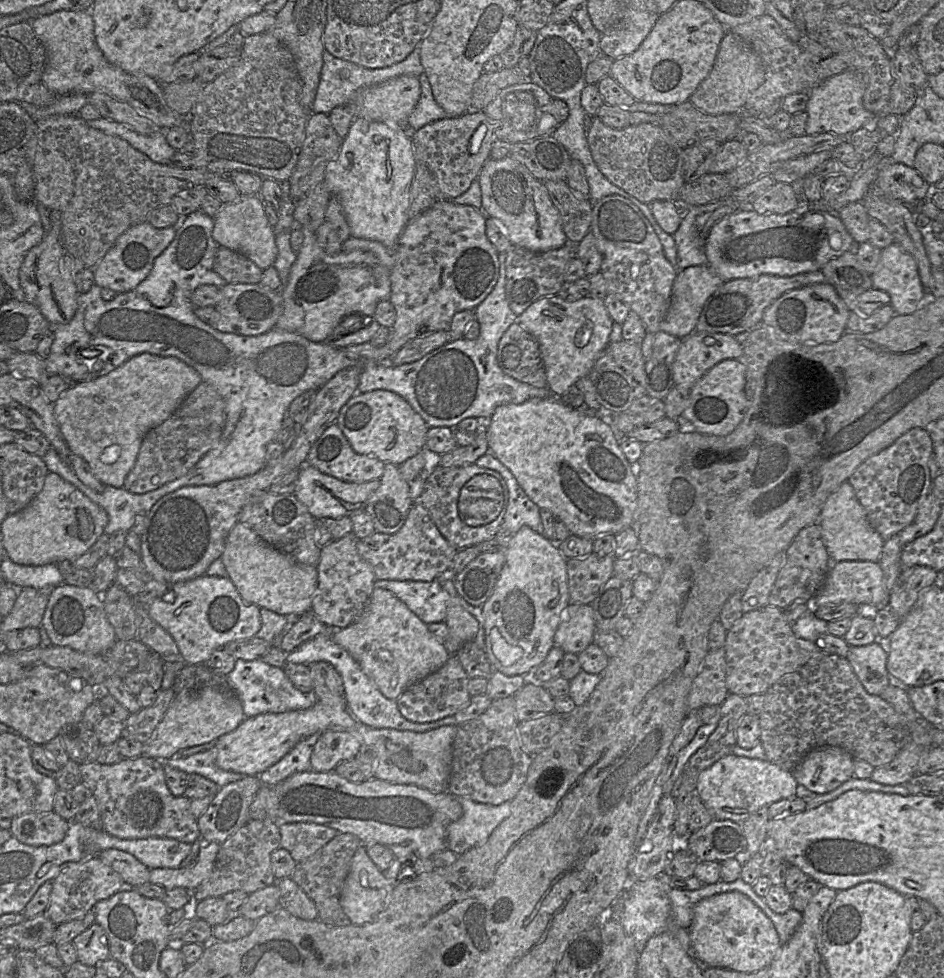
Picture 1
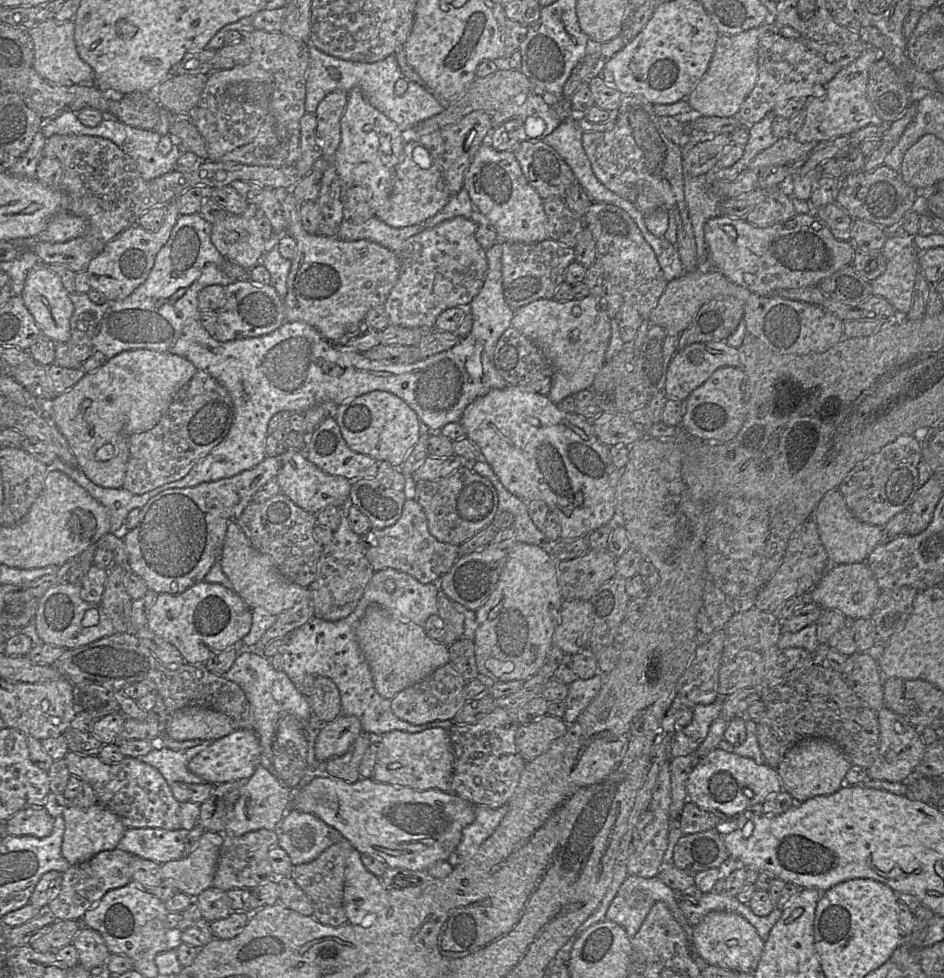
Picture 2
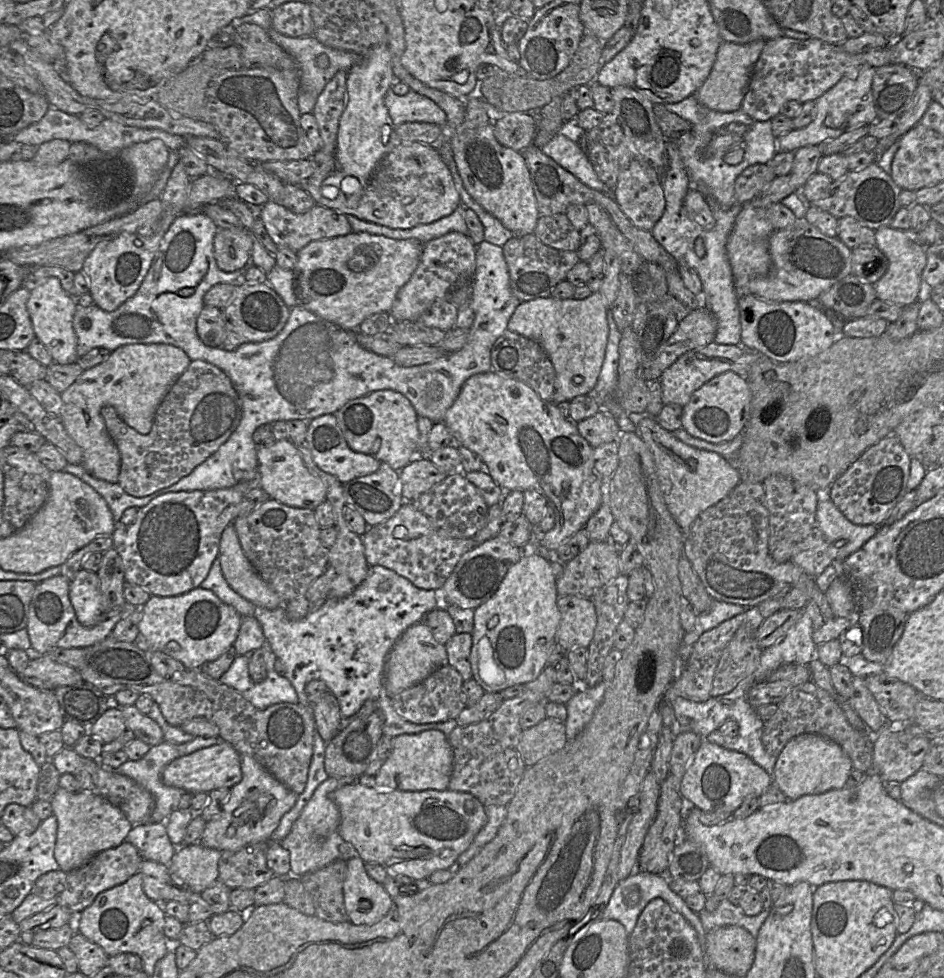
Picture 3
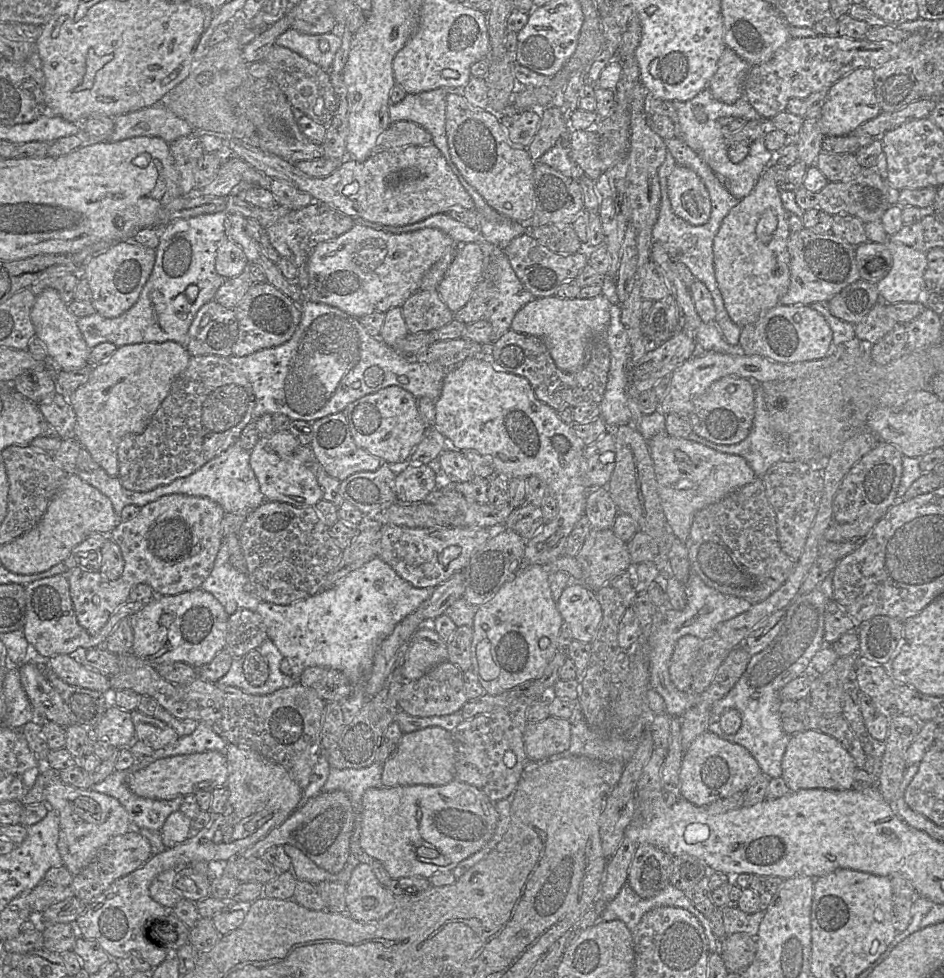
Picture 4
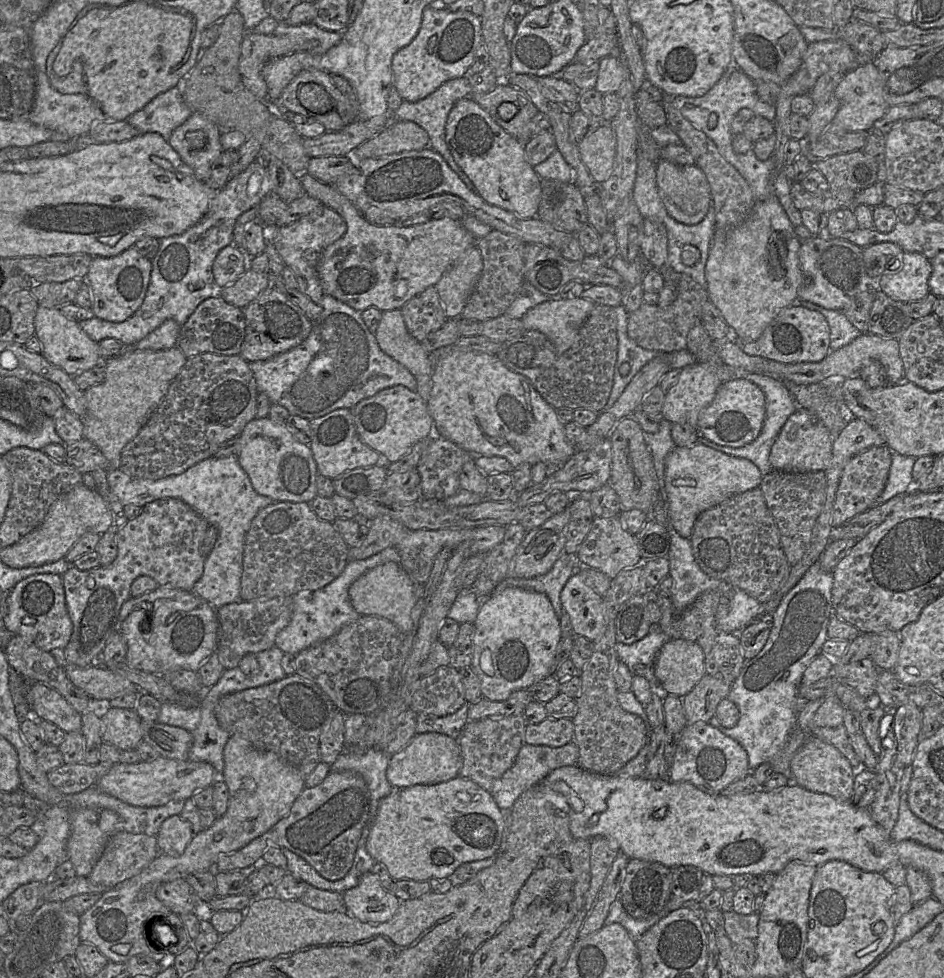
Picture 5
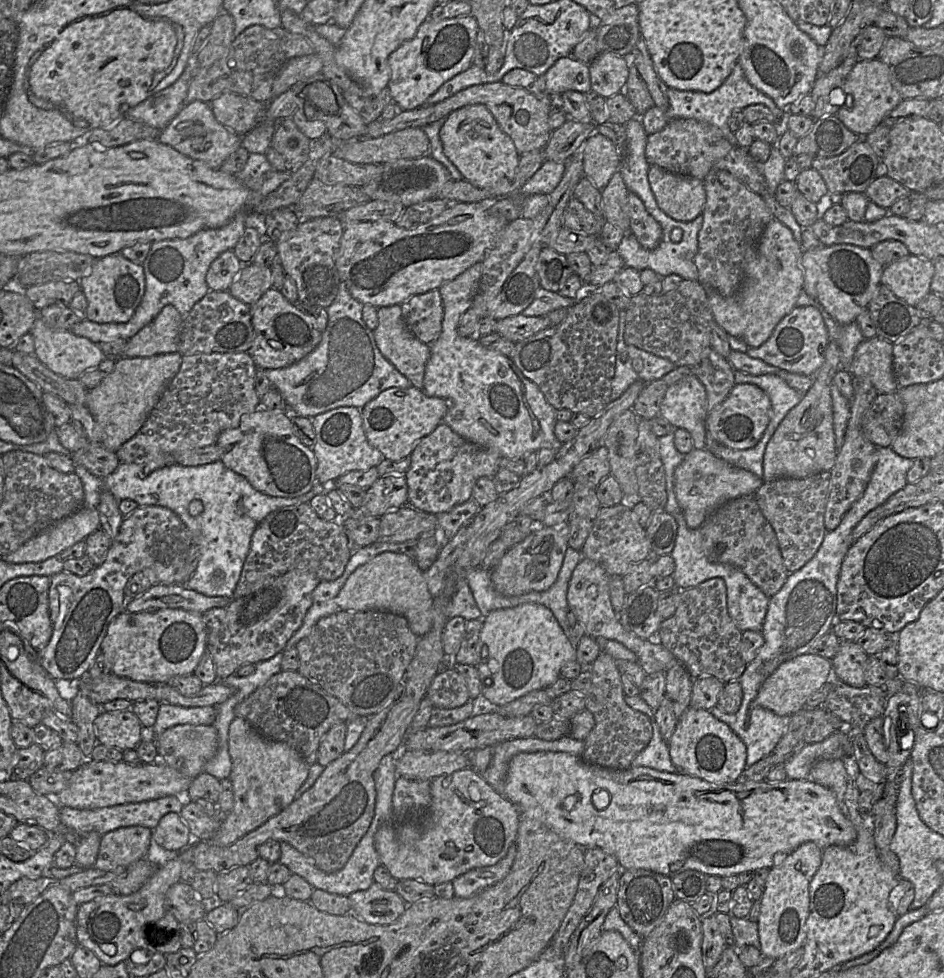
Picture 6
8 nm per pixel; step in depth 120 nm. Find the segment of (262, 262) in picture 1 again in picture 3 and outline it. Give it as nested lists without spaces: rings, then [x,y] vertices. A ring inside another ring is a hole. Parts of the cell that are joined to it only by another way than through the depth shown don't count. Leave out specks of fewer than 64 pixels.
[[[218,229],[213,245],[217,266],[224,272],[243,269],[251,262],[253,235],[246,229],[240,231]]]

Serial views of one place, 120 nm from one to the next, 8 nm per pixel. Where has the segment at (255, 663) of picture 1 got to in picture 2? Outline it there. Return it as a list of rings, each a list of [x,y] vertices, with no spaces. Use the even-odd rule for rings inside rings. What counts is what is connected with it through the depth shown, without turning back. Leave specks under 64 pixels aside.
[[[245,652],[238,655],[230,670],[223,676],[227,680],[237,683],[249,700],[255,723],[255,733],[261,741],[260,764],[274,775],[272,746],[274,745],[278,720],[283,712],[294,714],[298,718],[301,718],[301,714],[311,715],[312,708],[307,697],[300,693],[284,671],[277,671],[273,668],[271,658],[260,654]],[[275,681],[281,683],[286,693],[286,698],[283,701],[276,701],[272,695],[272,686]]]

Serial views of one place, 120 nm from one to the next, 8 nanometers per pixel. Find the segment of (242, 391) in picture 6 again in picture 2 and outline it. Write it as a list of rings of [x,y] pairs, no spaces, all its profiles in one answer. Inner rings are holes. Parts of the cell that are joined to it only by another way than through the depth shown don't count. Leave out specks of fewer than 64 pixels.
[[[197,370],[177,392],[165,414],[152,429],[129,438],[129,459],[123,488],[142,495],[184,478],[227,436],[235,406],[225,387],[210,374]]]

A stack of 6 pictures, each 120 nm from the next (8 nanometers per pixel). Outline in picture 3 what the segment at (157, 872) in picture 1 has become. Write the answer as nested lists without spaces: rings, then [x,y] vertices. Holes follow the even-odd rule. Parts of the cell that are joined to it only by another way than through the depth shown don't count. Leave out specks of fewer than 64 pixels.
[[[200,842],[181,845],[169,864],[171,874],[183,880],[199,896],[218,880],[221,851],[203,846]]]

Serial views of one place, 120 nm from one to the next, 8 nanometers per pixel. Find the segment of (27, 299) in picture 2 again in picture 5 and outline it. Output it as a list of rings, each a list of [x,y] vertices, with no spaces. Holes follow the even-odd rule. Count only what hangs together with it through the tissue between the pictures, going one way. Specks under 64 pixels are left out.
[[[38,306],[34,318],[34,335],[41,343],[41,354],[54,366],[70,376],[75,376],[104,362],[99,344],[93,341],[79,326],[77,321],[68,319],[58,307]]]

